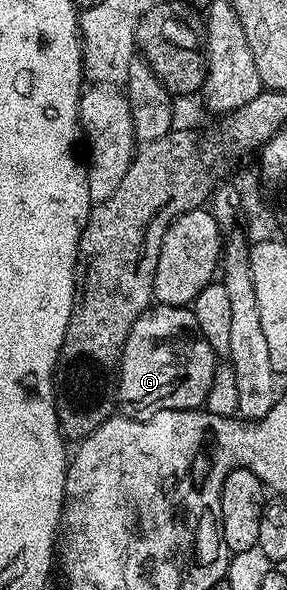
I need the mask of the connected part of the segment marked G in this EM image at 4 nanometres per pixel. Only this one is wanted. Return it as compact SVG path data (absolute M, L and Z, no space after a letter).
M151 307L140 318L136 318L122 347L122 358L117 363L117 407L130 418L145 418L160 410L202 408L205 400L210 396L210 387L214 384L214 362L216 362L215 352L205 340L193 311L189 307Z

